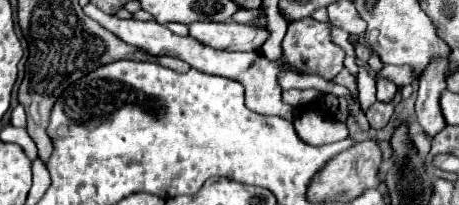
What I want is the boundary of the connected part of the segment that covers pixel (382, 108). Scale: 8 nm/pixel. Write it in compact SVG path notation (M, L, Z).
M397 87L397 97L395 97L391 103L375 101L375 103L367 109L367 113L365 113L365 117L367 117L369 125L371 125L371 127L375 127L375 129L385 127L385 125L387 125L387 121L391 119L391 115L393 115L395 107L399 105L399 101L401 101L401 87Z

